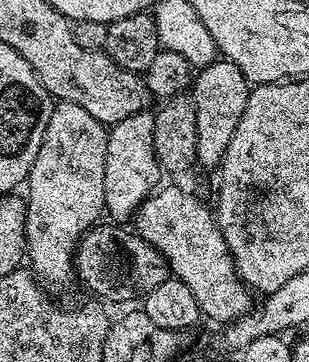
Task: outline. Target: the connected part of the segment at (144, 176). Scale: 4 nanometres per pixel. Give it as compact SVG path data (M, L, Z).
M153 111L132 114L132 118L124 118L124 122L109 125L104 158L104 212L111 221L129 221L141 204L159 187L158 179L161 176L164 176L164 172L159 168L154 153Z

